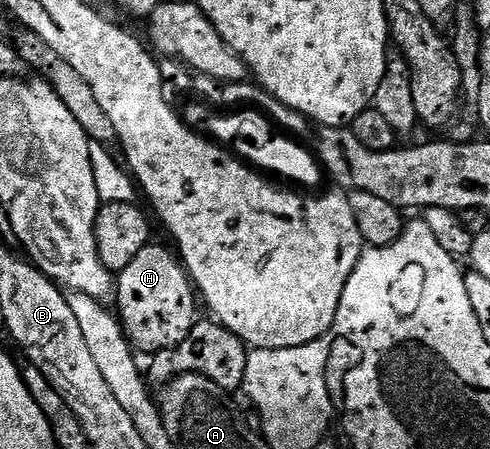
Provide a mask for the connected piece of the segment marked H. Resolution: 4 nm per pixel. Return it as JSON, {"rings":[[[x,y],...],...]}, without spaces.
{"rings":[[[155,246],[143,247],[141,253],[137,253],[137,257],[133,257],[133,261],[129,261],[129,265],[125,265],[125,269],[118,272],[117,282],[113,287],[113,299],[119,302],[117,318],[123,325],[123,332],[127,335],[128,343],[139,353],[142,351],[154,353],[177,346],[181,341],[185,341],[185,337],[189,337],[192,327],[197,322],[197,316],[195,316],[197,295],[193,290],[191,277],[187,274],[186,267],[176,257],[170,246],[169,248]]]}

